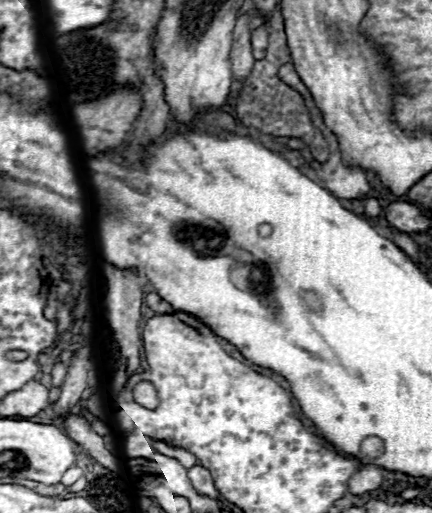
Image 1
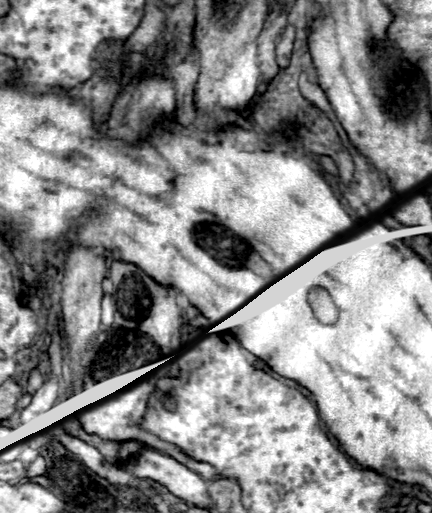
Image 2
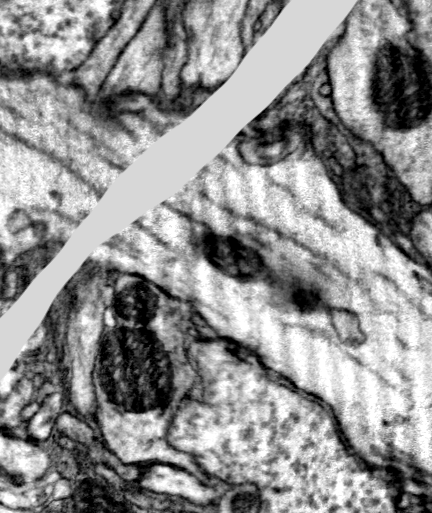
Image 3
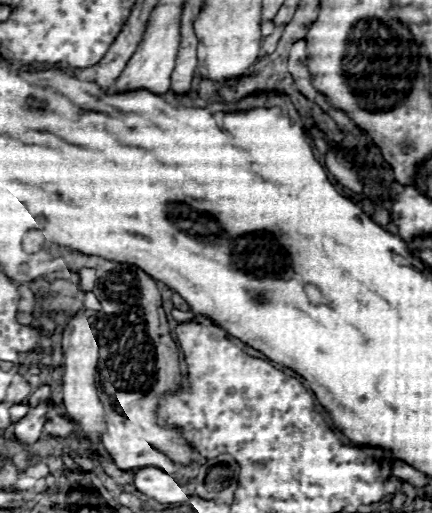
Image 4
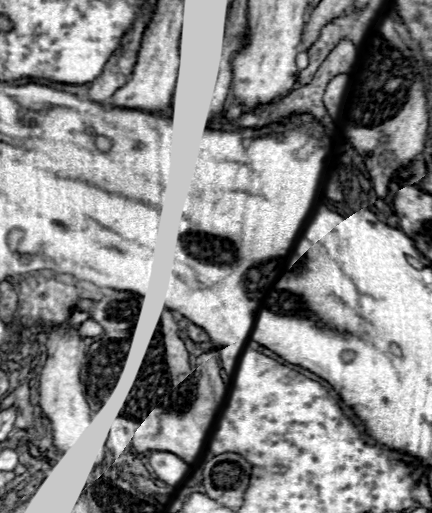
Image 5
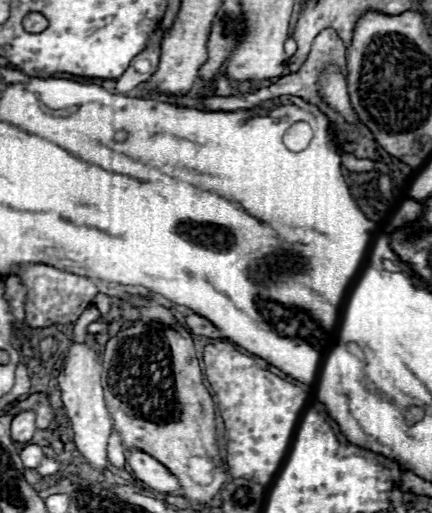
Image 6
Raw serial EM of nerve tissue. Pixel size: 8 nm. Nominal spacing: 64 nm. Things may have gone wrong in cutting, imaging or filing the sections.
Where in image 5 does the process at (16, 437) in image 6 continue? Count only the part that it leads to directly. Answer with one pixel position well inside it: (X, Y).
(2, 423)

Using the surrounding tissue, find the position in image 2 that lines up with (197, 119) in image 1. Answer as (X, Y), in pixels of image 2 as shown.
(220, 127)

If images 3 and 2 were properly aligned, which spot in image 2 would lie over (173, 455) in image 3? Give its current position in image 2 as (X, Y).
(156, 442)

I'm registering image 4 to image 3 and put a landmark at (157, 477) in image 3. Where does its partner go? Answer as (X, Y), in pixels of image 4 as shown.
(155, 481)

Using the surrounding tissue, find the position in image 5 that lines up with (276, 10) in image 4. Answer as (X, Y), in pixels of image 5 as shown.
(311, 45)

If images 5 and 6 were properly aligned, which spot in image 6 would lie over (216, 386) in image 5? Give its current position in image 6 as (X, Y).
(199, 392)

